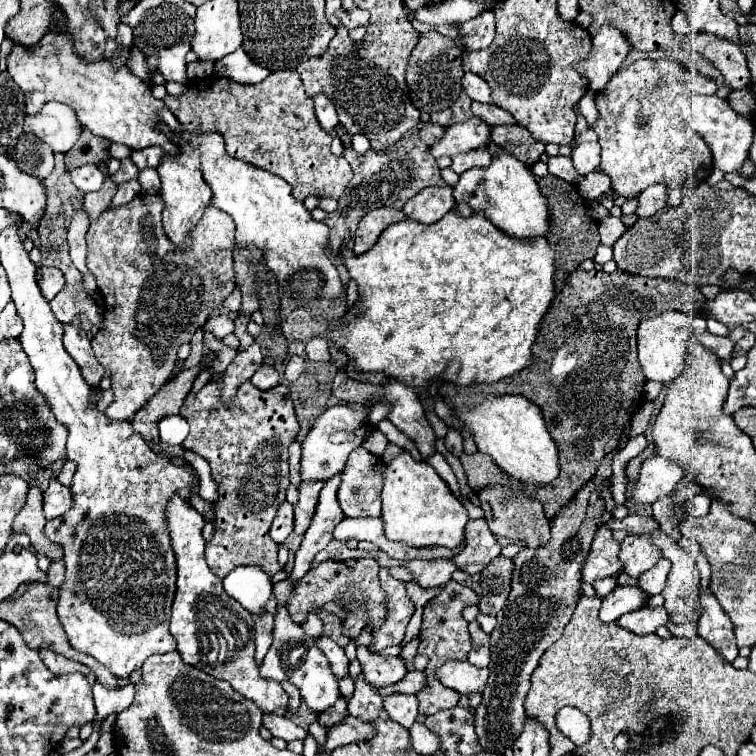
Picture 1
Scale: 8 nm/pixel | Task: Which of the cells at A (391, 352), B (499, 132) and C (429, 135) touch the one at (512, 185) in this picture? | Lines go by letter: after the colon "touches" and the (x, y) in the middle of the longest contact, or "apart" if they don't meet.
A: touches (504, 230)
B: touches (514, 155)
C: apart

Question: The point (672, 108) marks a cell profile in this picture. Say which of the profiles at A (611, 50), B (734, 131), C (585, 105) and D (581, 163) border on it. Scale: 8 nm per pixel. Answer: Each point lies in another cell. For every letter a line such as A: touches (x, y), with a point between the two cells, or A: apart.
A: touches (607, 81)
B: touches (697, 130)
C: touches (596, 108)
D: touches (600, 154)

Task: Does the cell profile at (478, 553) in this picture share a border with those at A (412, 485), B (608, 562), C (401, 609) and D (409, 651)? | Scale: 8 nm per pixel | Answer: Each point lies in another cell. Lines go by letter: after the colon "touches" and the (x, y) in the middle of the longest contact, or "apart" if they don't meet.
A: touches (465, 532)
B: apart
C: apart
D: apart

